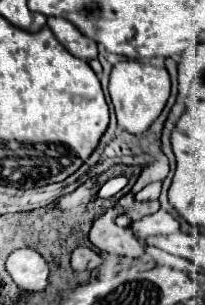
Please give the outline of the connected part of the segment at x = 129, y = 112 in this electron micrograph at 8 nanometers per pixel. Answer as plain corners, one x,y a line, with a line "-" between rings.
121,60
113,66
109,78
109,96
117,116
117,124
129,134
143,134
165,108
169,90
169,74
163,66
149,66
137,60

